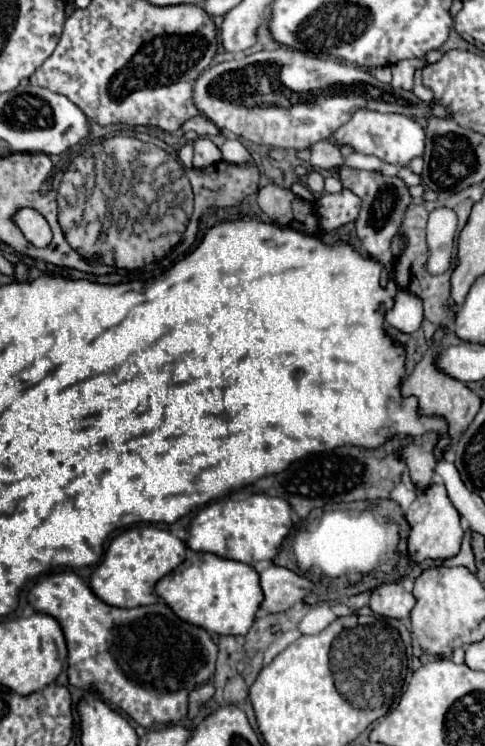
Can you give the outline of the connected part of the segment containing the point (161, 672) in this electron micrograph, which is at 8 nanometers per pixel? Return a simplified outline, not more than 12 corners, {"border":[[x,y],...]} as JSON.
{"border":[[70,570],[28,604],[62,626],[68,682],[140,726],[180,722],[210,634],[164,602],[116,608]]}

